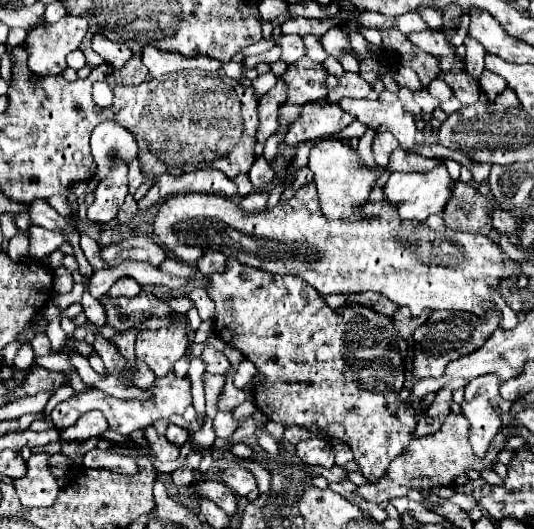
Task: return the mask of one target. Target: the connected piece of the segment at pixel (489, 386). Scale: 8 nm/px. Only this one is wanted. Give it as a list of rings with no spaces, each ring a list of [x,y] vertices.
[[[483,375],[469,381],[469,385],[465,387],[461,413],[471,423],[469,441],[479,457],[485,455],[491,439],[501,429],[501,415],[511,409],[511,403],[501,399],[499,385],[501,381],[497,379],[497,375]]]

